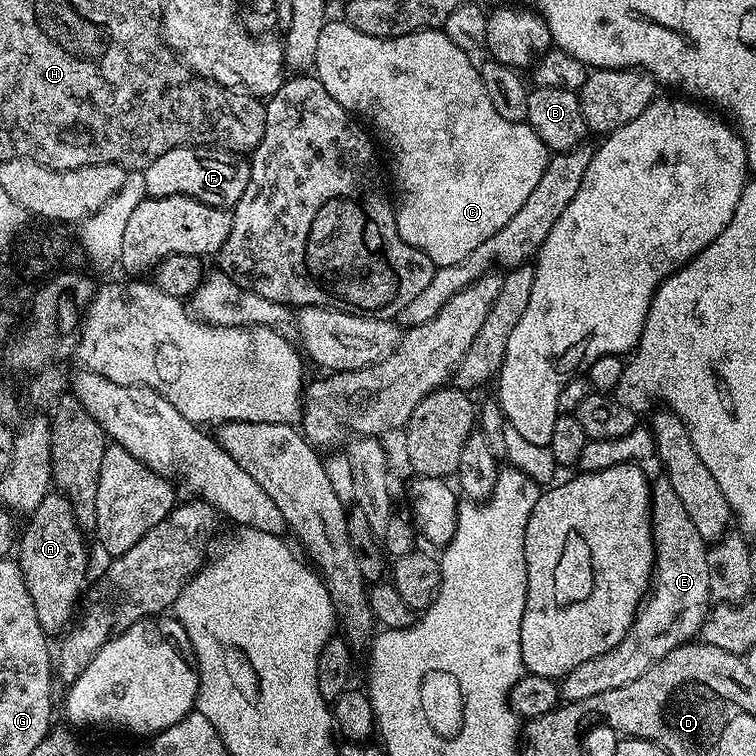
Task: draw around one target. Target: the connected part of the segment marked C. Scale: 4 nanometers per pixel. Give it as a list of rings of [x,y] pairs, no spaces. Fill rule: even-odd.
[[[332,18],[322,26],[322,34],[318,37],[318,54],[314,65],[314,75],[320,79],[322,86],[326,86],[326,94],[330,94],[330,98],[334,98],[334,102],[341,104],[347,112],[363,118],[369,125],[372,123],[376,127],[375,135],[377,137],[379,137],[378,135],[384,136],[384,144],[388,147],[389,154],[392,155],[392,180],[396,183],[394,207],[398,234],[407,244],[427,254],[437,268],[445,268],[451,264],[462,262],[470,253],[478,250],[478,246],[482,246],[482,242],[486,242],[486,238],[494,238],[494,234],[498,234],[498,230],[502,230],[502,226],[506,226],[506,222],[510,222],[510,218],[514,218],[514,214],[518,214],[522,202],[526,202],[526,198],[530,198],[530,193],[533,192],[534,186],[538,186],[550,159],[549,149],[528,123],[510,122],[506,118],[502,118],[502,114],[498,114],[498,110],[494,110],[494,106],[486,94],[486,86],[482,86],[479,67],[475,63],[472,65],[472,60],[473,57],[469,53],[454,46],[454,42],[450,42],[450,38],[443,30],[402,34],[402,38],[383,40],[374,38],[370,34],[362,34],[362,30],[354,30],[354,26],[350,26],[343,19]]]

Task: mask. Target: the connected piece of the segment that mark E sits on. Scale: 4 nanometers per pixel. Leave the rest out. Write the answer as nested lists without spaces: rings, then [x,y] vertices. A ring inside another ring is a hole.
[[[667,475],[652,482],[652,535],[654,539],[654,571],[650,595],[637,613],[635,622],[626,638],[606,654],[574,666],[559,681],[560,695],[565,701],[585,700],[606,690],[618,690],[634,678],[642,678],[650,666],[654,666],[670,650],[695,641],[700,627],[710,611],[712,591],[710,590],[709,545],[705,544],[698,526],[690,520],[682,498],[674,492],[674,486]]]

